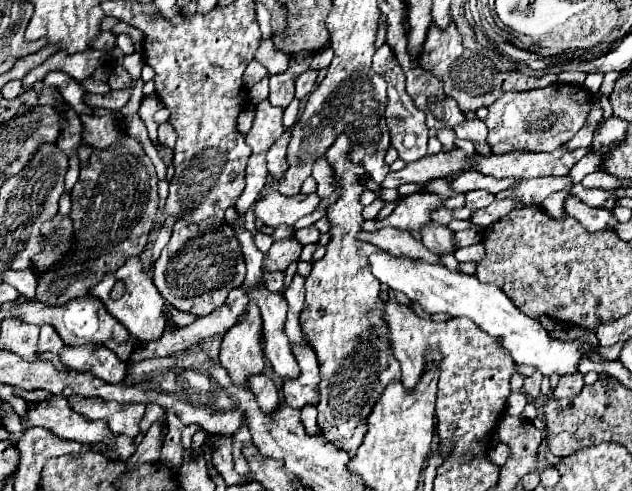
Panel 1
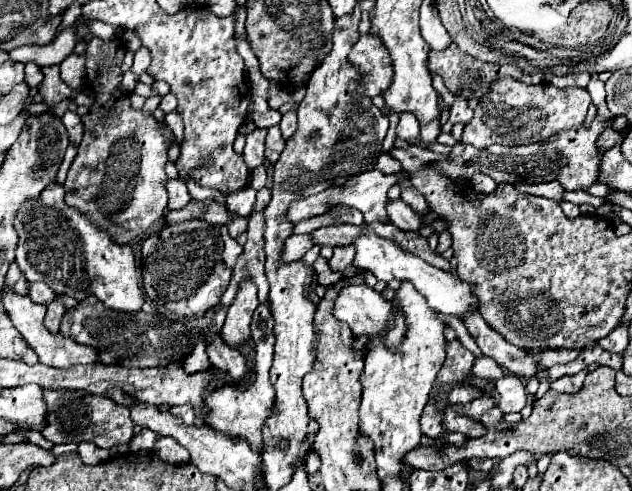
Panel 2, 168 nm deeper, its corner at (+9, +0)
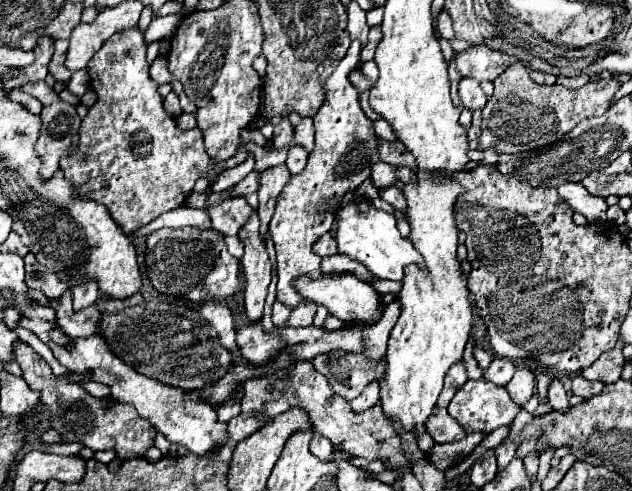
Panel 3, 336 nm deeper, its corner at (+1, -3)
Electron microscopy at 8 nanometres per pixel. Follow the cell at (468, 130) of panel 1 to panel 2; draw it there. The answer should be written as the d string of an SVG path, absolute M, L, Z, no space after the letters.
M456 96L456 102L454 102L454 106L450 108L450 118L448 118L448 122L452 122L452 124L458 124L458 122L468 124L468 122L472 120L472 116L474 116L474 112L468 108L468 102L466 102L462 96Z

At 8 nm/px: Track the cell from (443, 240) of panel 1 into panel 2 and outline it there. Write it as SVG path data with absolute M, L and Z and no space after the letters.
M402 200L394 202L394 204L388 204L388 216L390 216L390 222L396 224L400 230L406 230L406 232L418 232L422 228L422 218L418 212L414 212L408 204L404 204Z

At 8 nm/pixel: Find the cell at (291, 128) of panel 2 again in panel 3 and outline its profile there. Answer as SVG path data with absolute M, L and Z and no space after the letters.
M298 145L292 147L292 149L288 151L288 159L286 159L286 165L288 165L290 173L292 173L292 175L300 173L300 171L306 167L306 159L308 159L308 153L306 153L304 147L298 147Z

